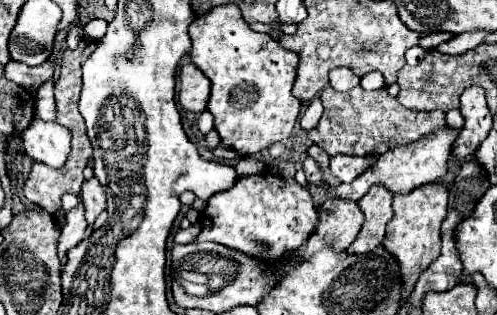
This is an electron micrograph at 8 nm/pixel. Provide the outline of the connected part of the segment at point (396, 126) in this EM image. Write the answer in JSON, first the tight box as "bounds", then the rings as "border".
{"bounds":[309,86,445,156],"border":[[[327,86],[319,94],[323,102],[324,112],[319,124],[309,130],[309,138],[321,146],[329,156],[335,156],[339,152],[351,154],[351,156],[369,156],[373,154],[385,154],[387,150],[415,142],[427,132],[445,128],[445,112],[433,110],[433,112],[417,112],[403,108],[397,98],[391,98],[385,88],[367,92],[361,86],[355,86],[349,92],[337,92],[331,86]]]}

